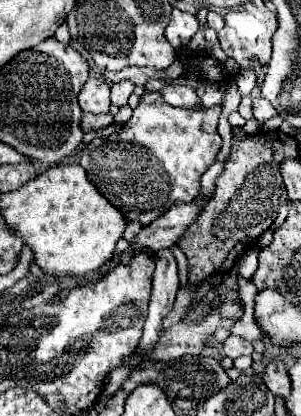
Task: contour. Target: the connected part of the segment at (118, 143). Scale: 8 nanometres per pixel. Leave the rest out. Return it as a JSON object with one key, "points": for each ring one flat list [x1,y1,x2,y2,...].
{"points":[[146,92,140,98,138,108,132,118,120,126,108,138,94,138,82,150,82,168,88,174,88,180,118,208,122,210,126,220,140,220,142,224,150,224,160,218,172,204,176,202,192,202,200,190,200,176,208,166,216,162,216,154,220,152,222,138,218,134,218,116,220,106,202,108,200,112,170,106,160,92]]}

